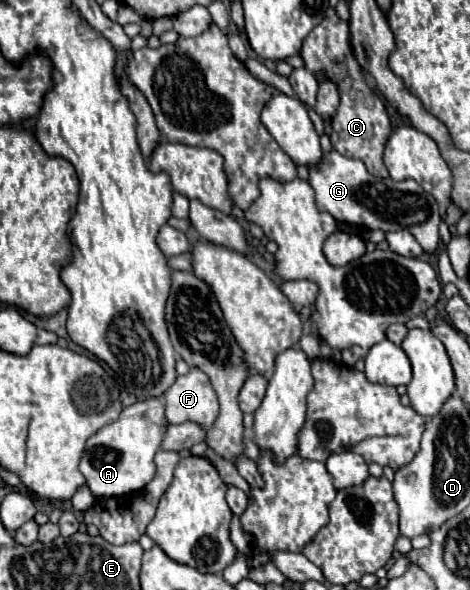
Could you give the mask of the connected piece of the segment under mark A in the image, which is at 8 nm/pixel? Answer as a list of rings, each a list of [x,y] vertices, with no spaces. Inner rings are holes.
[[[143,401],[139,405],[125,407],[119,419],[107,423],[95,435],[91,435],[85,443],[85,453],[79,463],[79,471],[83,473],[91,493],[95,497],[121,497],[143,489],[153,479],[153,457],[159,451],[167,425],[163,403]]]

